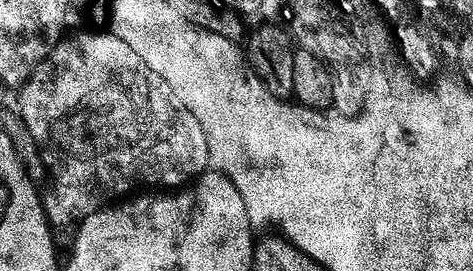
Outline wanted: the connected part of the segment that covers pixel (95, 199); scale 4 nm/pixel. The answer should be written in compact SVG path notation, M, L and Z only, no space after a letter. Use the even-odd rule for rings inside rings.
M103 31L103 33L73 33L66 35L71 35L71 37L63 36L58 39L63 39L63 41L55 40L49 46L46 56L26 74L20 88L17 90L17 93L19 93L18 98L16 98L18 111L36 141L38 157L42 160L48 184L50 183L50 186L44 189L42 210L46 212L46 220L49 221L51 230L54 231L59 231L58 229L73 230L79 221L83 221L88 215L92 215L98 209L103 208L111 199L117 198L114 197L117 193L122 193L125 189L132 188L133 185L182 187L207 172L210 165L208 139L204 135L204 127L200 127L200 119L196 119L196 115L192 115L192 111L188 111L188 107L184 107L184 103L174 94L165 77L162 77L156 71L152 71L152 67L148 67L148 63L144 63L142 56L136 51L132 51L132 47L128 47L128 43L124 43L124 39L120 39L114 33L109 31Z

